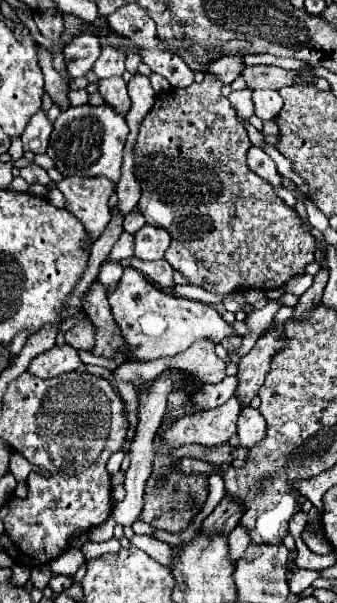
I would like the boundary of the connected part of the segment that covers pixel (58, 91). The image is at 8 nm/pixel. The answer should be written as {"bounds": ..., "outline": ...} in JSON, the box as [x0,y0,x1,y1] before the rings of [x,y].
{"bounds":[39,47,69,111],"outline":[[[39,47],[39,59],[41,59],[41,69],[43,69],[43,75],[45,75],[45,91],[49,93],[49,97],[53,99],[55,105],[61,107],[61,111],[65,111],[69,107],[69,101],[67,101],[67,93],[69,93],[69,87],[67,87],[67,79],[63,79],[51,65],[51,55]]]}

